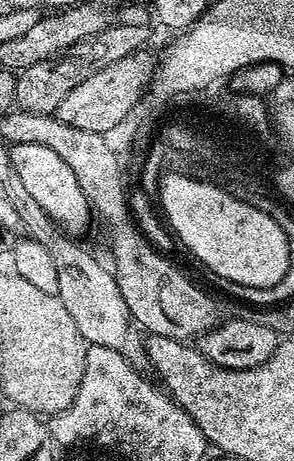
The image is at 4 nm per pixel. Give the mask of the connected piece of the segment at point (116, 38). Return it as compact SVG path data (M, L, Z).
M117 24L114 28L113 25L107 26L99 34L75 42L75 46L52 60L35 62L35 66L20 69L16 107L31 114L54 115L59 102L63 102L63 98L67 98L67 94L71 94L71 90L75 90L79 82L87 82L91 74L99 74L103 66L111 66L111 62L119 62L119 58L127 58L133 52L142 51L148 40L149 28L145 24Z

